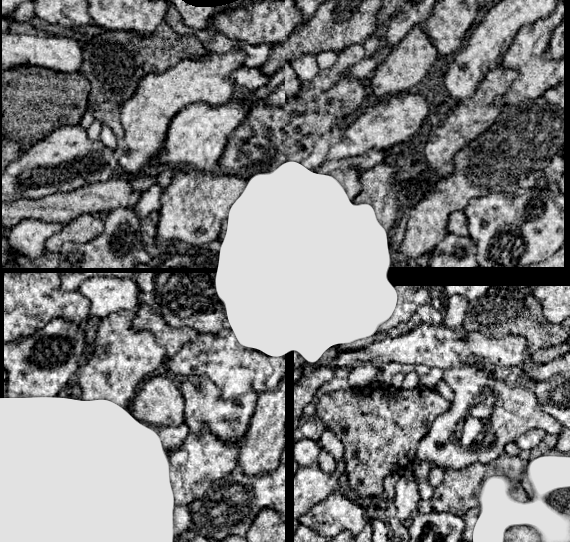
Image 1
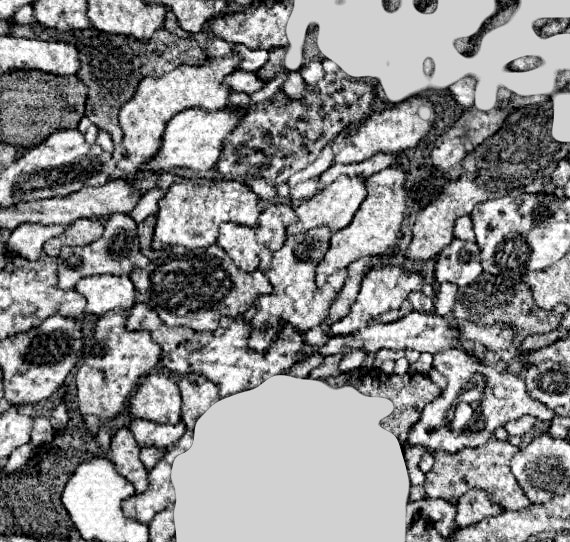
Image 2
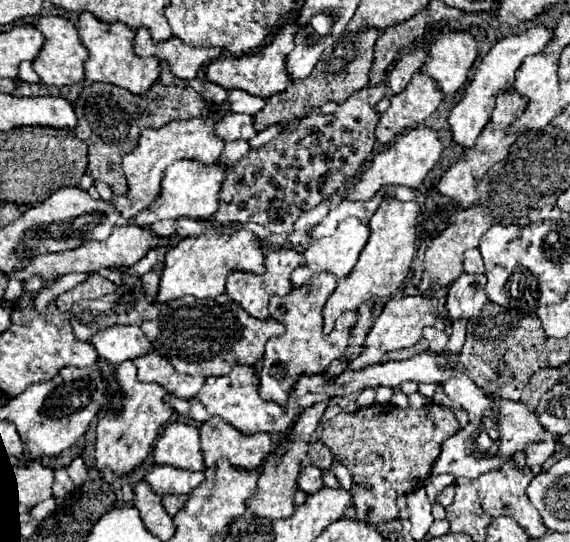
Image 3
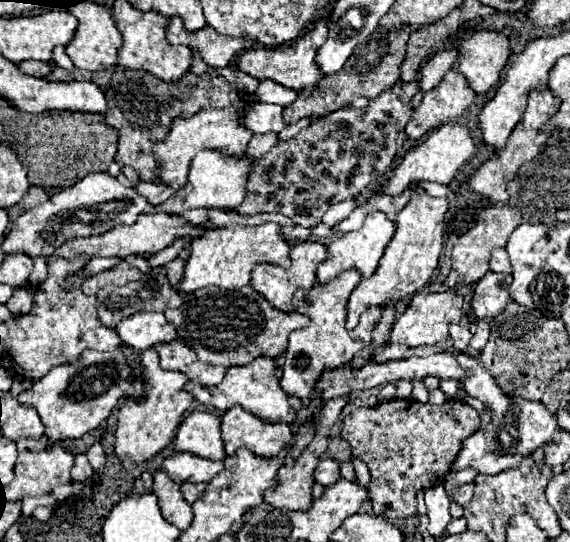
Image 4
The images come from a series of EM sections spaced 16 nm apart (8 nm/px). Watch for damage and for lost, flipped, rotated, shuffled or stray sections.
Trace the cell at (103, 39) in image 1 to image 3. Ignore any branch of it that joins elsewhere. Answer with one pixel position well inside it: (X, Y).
(111, 120)

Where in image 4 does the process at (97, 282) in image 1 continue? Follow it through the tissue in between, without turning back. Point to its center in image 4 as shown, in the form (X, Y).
(142, 331)

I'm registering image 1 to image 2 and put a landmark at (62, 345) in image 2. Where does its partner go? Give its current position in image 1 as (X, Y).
(66, 347)

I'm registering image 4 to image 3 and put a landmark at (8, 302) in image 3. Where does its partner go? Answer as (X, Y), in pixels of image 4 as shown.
(33, 284)

